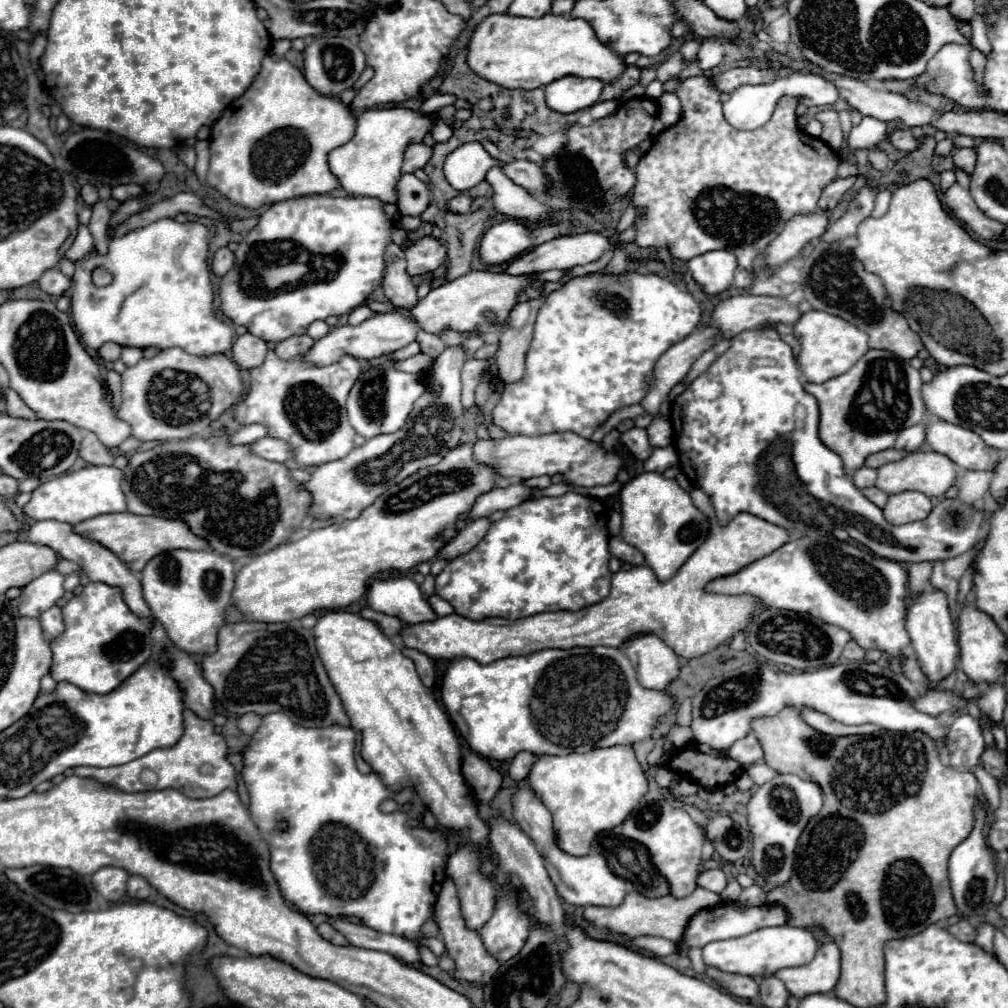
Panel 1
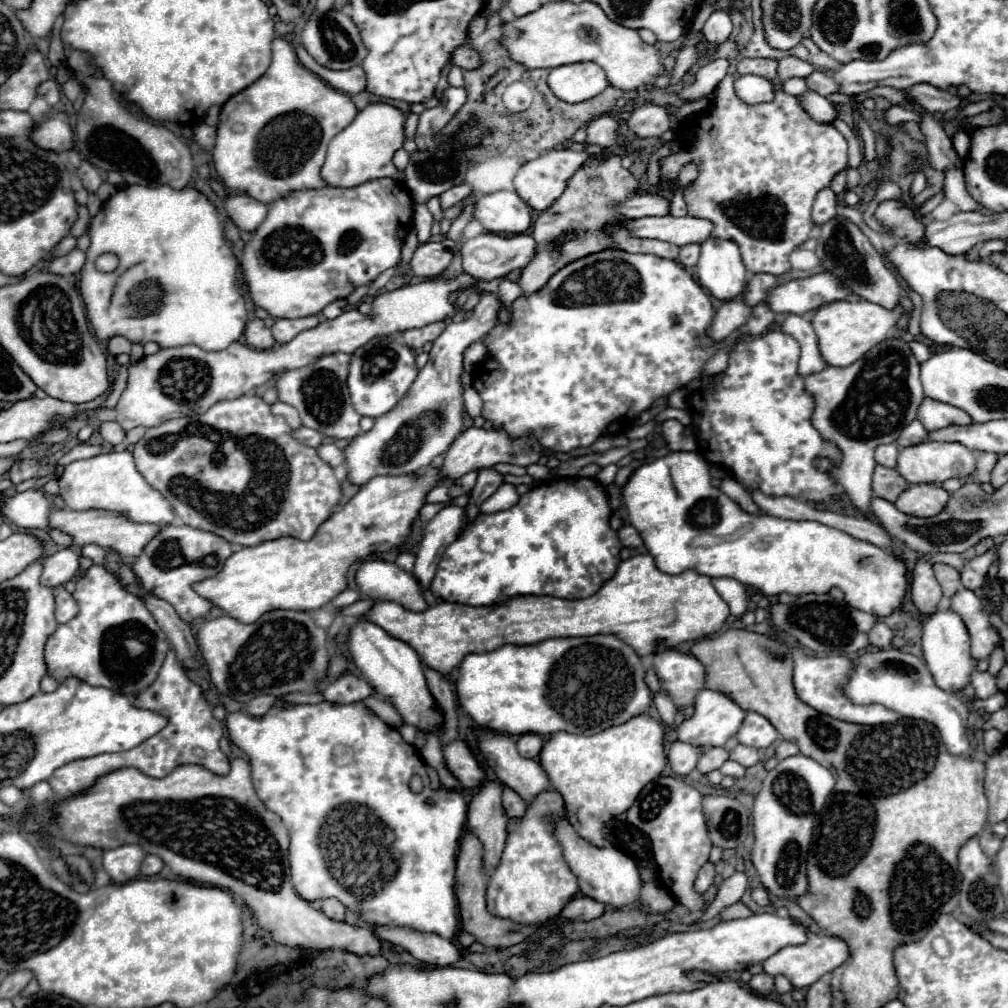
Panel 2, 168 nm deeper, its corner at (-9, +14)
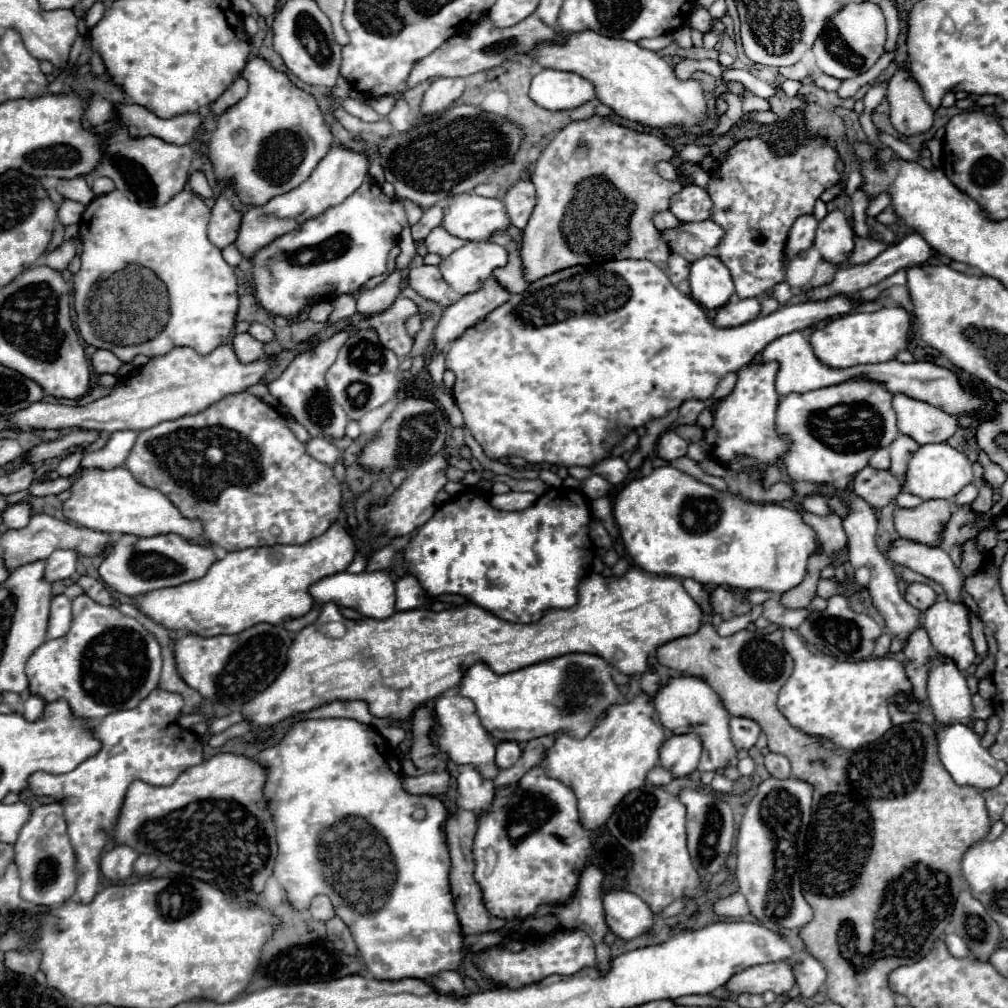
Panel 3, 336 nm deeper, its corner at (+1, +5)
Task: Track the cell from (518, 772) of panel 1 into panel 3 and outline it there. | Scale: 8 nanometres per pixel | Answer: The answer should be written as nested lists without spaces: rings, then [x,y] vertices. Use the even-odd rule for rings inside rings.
[[[502,741],[496,747],[494,761],[496,761],[496,765],[500,769],[504,769],[504,767],[512,767],[520,757],[522,757],[522,747],[518,743],[514,743],[514,741]]]

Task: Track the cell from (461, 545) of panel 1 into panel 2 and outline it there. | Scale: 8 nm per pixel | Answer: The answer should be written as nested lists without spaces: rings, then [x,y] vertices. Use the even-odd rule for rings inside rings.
[[[502,484],[488,500],[482,502],[480,506],[480,512],[486,512],[486,514],[492,514],[492,512],[500,512],[500,510],[508,510],[512,508],[516,502],[520,500],[520,494],[516,492],[516,488],[512,484]]]

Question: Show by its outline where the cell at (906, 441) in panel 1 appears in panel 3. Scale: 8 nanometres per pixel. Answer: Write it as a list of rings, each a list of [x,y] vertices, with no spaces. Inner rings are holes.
[[[898,435],[894,439],[894,443],[888,447],[890,451],[890,459],[892,459],[892,465],[890,465],[890,471],[900,479],[904,481],[904,473],[906,473],[906,465],[908,465],[908,459],[918,451],[918,443],[914,439],[910,439],[908,435]]]

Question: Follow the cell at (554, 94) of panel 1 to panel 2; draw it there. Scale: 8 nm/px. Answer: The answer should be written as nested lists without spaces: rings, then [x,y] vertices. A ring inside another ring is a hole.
[[[578,62],[552,68],[548,88],[564,102],[584,102],[608,86],[604,70],[594,62]]]

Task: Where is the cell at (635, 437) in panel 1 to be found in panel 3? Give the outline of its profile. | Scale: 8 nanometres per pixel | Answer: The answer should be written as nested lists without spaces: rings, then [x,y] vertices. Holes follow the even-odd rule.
[[[670,465],[656,467],[650,475],[624,485],[614,499],[614,521],[626,551],[640,569],[654,575],[690,577],[708,587],[726,585],[732,589],[762,589],[784,595],[804,581],[808,573],[806,561],[818,553],[818,535],[802,521],[796,509],[774,503],[758,505],[742,501],[736,495],[720,493]]]

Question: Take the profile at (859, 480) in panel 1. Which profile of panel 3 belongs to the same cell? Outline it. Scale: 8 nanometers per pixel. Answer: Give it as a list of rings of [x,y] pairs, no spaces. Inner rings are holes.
[[[878,449],[872,459],[870,459],[870,467],[874,469],[890,469],[890,455],[888,449]]]

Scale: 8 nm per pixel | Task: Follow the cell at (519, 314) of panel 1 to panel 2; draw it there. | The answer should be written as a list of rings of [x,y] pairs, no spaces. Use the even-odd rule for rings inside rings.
[[[608,154],[602,160],[590,156],[568,180],[562,196],[556,198],[552,206],[546,208],[534,222],[532,238],[536,240],[536,252],[532,260],[524,266],[520,276],[520,286],[524,294],[534,294],[536,290],[540,290],[540,286],[544,286],[544,282],[548,282],[548,278],[552,278],[552,274],[556,274],[566,264],[612,246],[626,252],[646,252],[646,254],[656,254],[660,258],[676,260],[678,258],[676,246],[662,240],[632,236],[630,230],[626,228],[626,222],[630,218],[624,218],[616,212],[616,204],[640,192],[642,192],[640,182],[634,178],[634,174],[630,174],[630,170],[622,168],[622,158],[618,154]],[[604,226],[618,226],[618,228],[604,230]],[[566,232],[572,232],[572,236],[564,238]],[[562,238],[564,242],[558,242]]]

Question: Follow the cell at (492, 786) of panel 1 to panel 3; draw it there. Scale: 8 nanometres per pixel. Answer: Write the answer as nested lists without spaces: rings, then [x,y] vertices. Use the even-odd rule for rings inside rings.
[[[446,769],[424,773],[416,777],[404,777],[404,789],[412,795],[444,795],[450,791],[450,773]]]

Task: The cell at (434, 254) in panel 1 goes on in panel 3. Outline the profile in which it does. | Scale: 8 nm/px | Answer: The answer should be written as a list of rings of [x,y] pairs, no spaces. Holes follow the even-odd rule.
[[[420,265],[408,269],[408,285],[426,299],[432,299],[440,305],[448,305],[446,291],[448,283],[442,279],[438,265]]]

